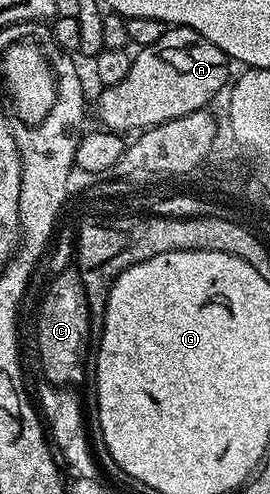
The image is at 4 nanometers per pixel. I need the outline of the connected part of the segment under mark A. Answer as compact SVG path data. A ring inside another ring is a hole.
M187 26L168 28L164 32L164 36L160 36L160 40L156 40L156 44L141 47L137 53L133 55L128 68L128 76L124 76L124 80L120 80L120 84L105 87L101 91L103 94L98 98L98 118L102 121L99 123L105 129L115 132L148 130L151 126L158 126L162 122L171 122L197 110L207 109L211 105L209 102L222 89L222 93L227 89L226 77L229 76L230 70L226 67L228 65L226 54L220 52L220 48L216 48L216 44L212 44L212 40L204 40L204 36L200 36L200 32L196 32L192 28Z

